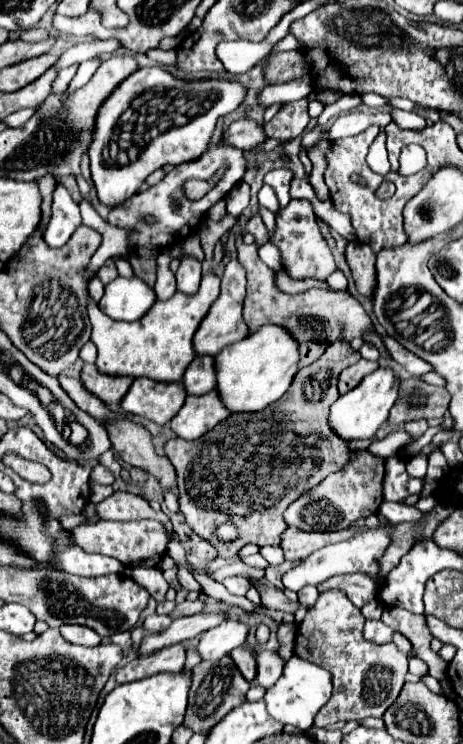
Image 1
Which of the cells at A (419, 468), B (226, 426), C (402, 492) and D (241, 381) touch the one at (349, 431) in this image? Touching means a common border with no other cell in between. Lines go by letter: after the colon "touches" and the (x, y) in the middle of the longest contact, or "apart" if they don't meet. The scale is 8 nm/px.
A: apart
B: touches (332, 426)
C: apart
D: apart

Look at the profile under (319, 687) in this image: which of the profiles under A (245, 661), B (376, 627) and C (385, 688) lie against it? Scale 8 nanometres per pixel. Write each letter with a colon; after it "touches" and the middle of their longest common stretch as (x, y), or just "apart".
A: apart
B: apart
C: touches (331, 680)

